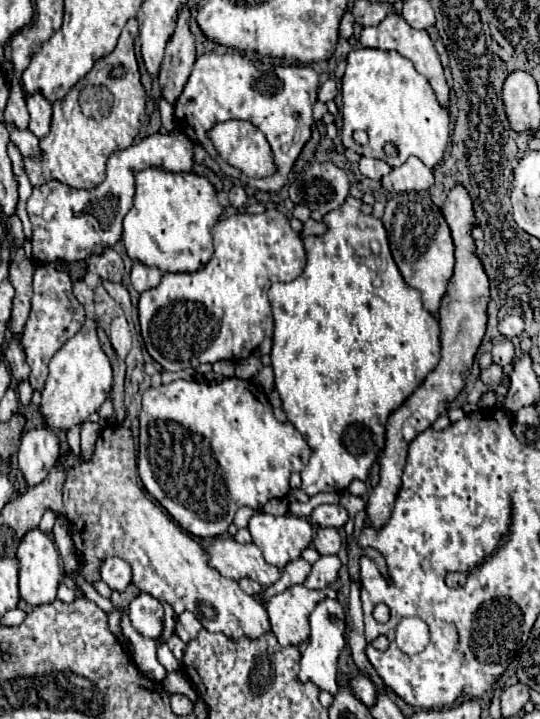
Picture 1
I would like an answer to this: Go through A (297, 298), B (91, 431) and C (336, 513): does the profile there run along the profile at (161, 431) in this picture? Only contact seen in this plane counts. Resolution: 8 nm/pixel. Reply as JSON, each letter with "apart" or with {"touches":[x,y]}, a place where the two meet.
{"A":{"touches":[305,441]},"B":"apart","C":"apart"}

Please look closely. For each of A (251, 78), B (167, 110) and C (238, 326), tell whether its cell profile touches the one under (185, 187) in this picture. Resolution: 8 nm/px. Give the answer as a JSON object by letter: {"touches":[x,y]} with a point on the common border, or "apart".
{"A":"apart","B":"apart","C":{"touches":[209,258]}}

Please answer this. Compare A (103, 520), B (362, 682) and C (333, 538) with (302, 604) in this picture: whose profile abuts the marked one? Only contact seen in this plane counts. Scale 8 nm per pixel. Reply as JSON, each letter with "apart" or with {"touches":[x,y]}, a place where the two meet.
{"A":{"touches":[267,616]},"B":"apart","C":"apart"}

